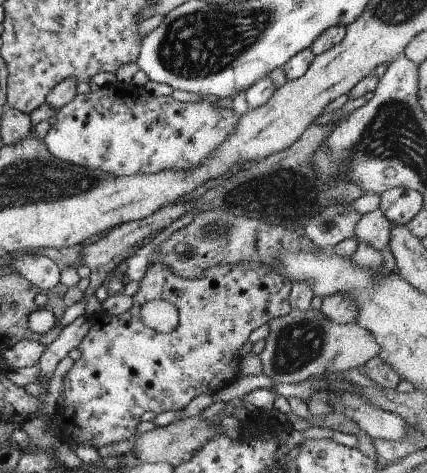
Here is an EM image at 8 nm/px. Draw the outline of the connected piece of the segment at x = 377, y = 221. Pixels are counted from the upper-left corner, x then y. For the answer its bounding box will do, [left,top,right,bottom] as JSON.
[353,208,391,252]

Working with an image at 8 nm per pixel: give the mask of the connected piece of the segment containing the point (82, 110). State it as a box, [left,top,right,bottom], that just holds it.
[44,81,242,176]

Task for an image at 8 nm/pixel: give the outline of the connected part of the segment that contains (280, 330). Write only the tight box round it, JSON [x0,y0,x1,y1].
[258,309,378,384]

